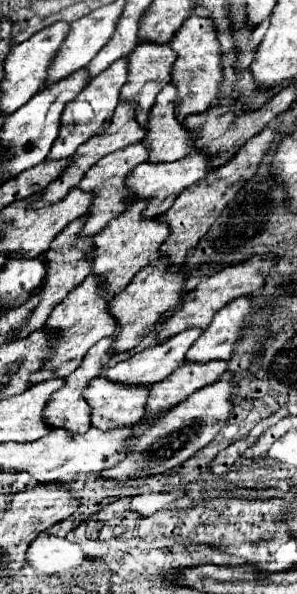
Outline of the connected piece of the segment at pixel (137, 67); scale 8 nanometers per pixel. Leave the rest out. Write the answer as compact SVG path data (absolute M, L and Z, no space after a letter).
M141 43L131 51L127 81L125 81L123 89L121 89L121 101L135 103L135 119L137 119L137 123L147 123L147 113L153 107L157 93L169 83L169 69L173 67L173 59L175 59L175 55L173 55L173 49L169 45Z

